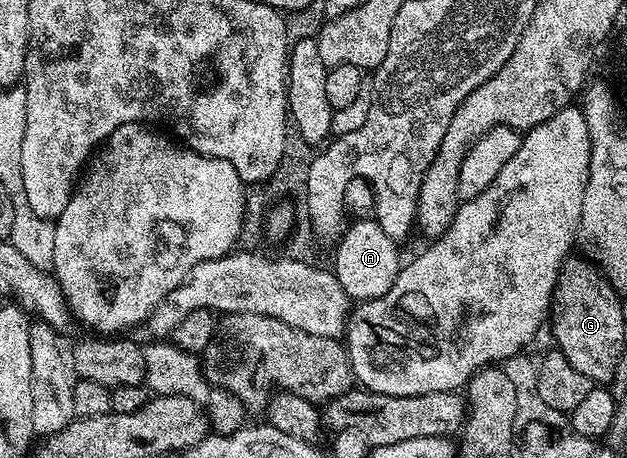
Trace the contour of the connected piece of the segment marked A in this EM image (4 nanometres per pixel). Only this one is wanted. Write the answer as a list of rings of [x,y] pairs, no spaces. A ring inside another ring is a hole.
[[[360,217],[345,226],[343,235],[335,244],[336,264],[334,270],[338,277],[338,285],[346,289],[349,300],[363,301],[377,299],[396,283],[402,266],[401,248],[386,233],[382,233],[382,225],[375,218]]]

